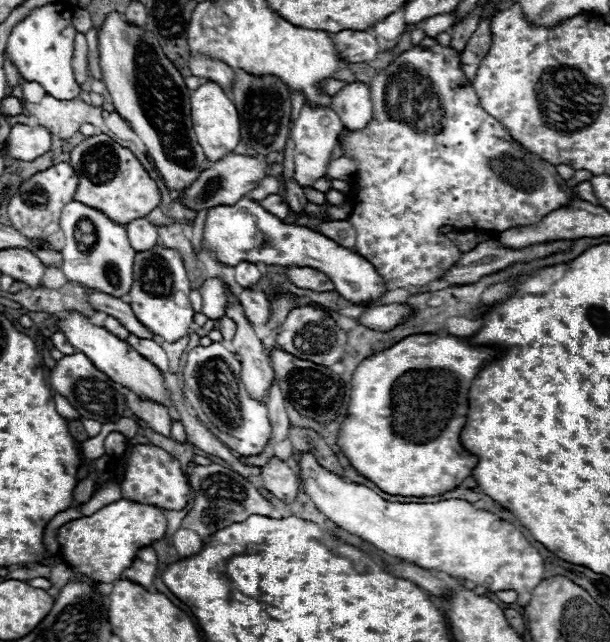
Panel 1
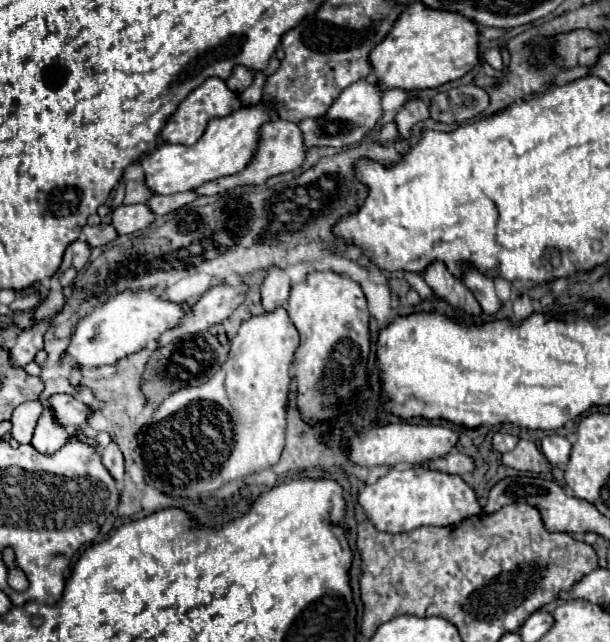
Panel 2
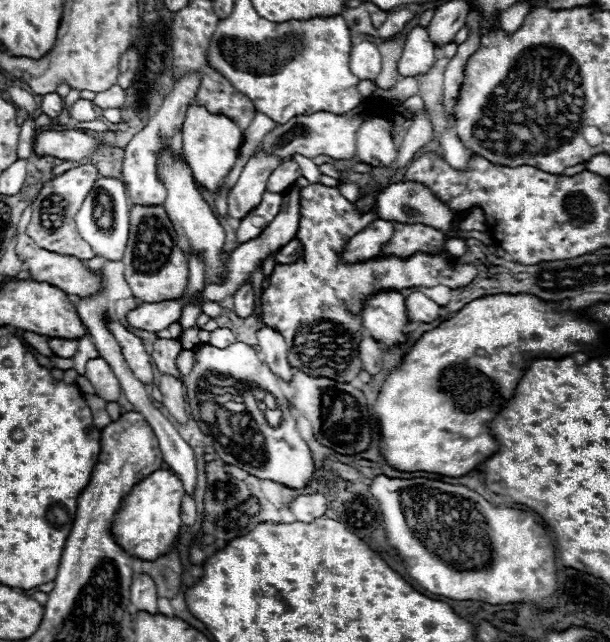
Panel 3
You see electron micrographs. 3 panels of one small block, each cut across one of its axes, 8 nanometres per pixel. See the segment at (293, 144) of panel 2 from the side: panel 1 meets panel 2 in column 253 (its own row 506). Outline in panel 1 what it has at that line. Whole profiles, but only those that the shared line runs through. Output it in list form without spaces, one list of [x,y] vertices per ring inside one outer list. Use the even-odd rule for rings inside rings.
[[[134,446],[128,462],[128,470],[122,480],[122,498],[160,506],[164,510],[182,510],[190,502],[190,484],[182,472],[180,462],[158,446]]]

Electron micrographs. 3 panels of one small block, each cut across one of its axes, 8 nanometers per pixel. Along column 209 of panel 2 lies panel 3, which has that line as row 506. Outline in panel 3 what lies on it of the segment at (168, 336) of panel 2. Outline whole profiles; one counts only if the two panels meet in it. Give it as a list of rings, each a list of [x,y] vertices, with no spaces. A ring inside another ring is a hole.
[[[310,494],[310,496],[298,496],[292,504],[290,510],[300,522],[312,522],[326,512],[326,498],[322,494]]]

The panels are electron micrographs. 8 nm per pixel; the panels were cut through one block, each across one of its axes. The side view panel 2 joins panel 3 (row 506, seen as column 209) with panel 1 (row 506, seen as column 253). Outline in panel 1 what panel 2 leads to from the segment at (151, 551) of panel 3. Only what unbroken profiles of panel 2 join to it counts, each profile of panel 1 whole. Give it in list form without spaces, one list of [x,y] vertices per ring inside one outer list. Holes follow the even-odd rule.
[[[120,498],[118,502],[100,508],[92,516],[82,516],[64,524],[58,530],[58,542],[64,560],[74,568],[74,572],[98,582],[114,582],[122,576],[124,568],[128,568],[128,564],[136,560],[136,552],[140,548],[150,546],[150,542],[162,540],[164,534],[166,518],[162,508]]]

